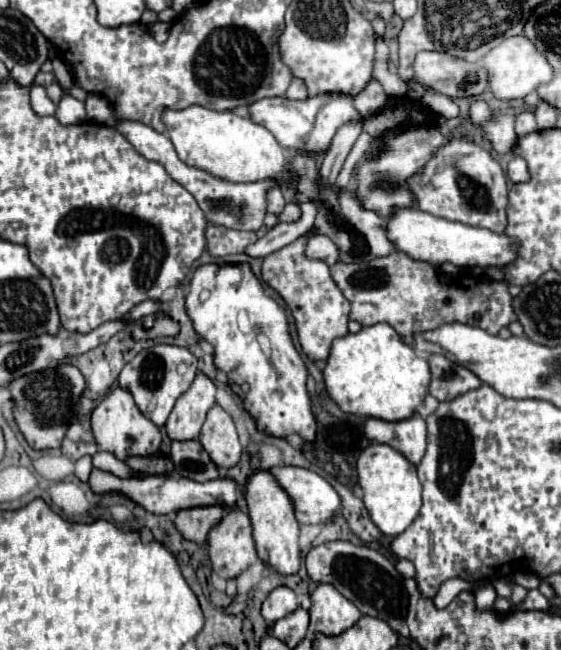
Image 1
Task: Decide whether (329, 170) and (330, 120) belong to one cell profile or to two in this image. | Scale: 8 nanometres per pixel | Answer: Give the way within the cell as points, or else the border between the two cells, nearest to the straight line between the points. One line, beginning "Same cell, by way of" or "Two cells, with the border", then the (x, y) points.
Two cells, with the border (322, 155), (326, 150), (329, 150), (333, 137), (340, 126), (352, 121), (352, 118), (362, 118)

